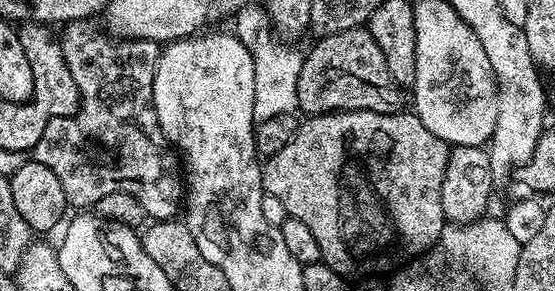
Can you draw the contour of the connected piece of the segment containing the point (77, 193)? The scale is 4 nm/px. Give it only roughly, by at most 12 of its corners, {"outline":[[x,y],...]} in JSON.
{"outline":[[85,20],[59,34],[81,106],[32,157],[70,207],[183,206],[153,107],[162,47]]}

